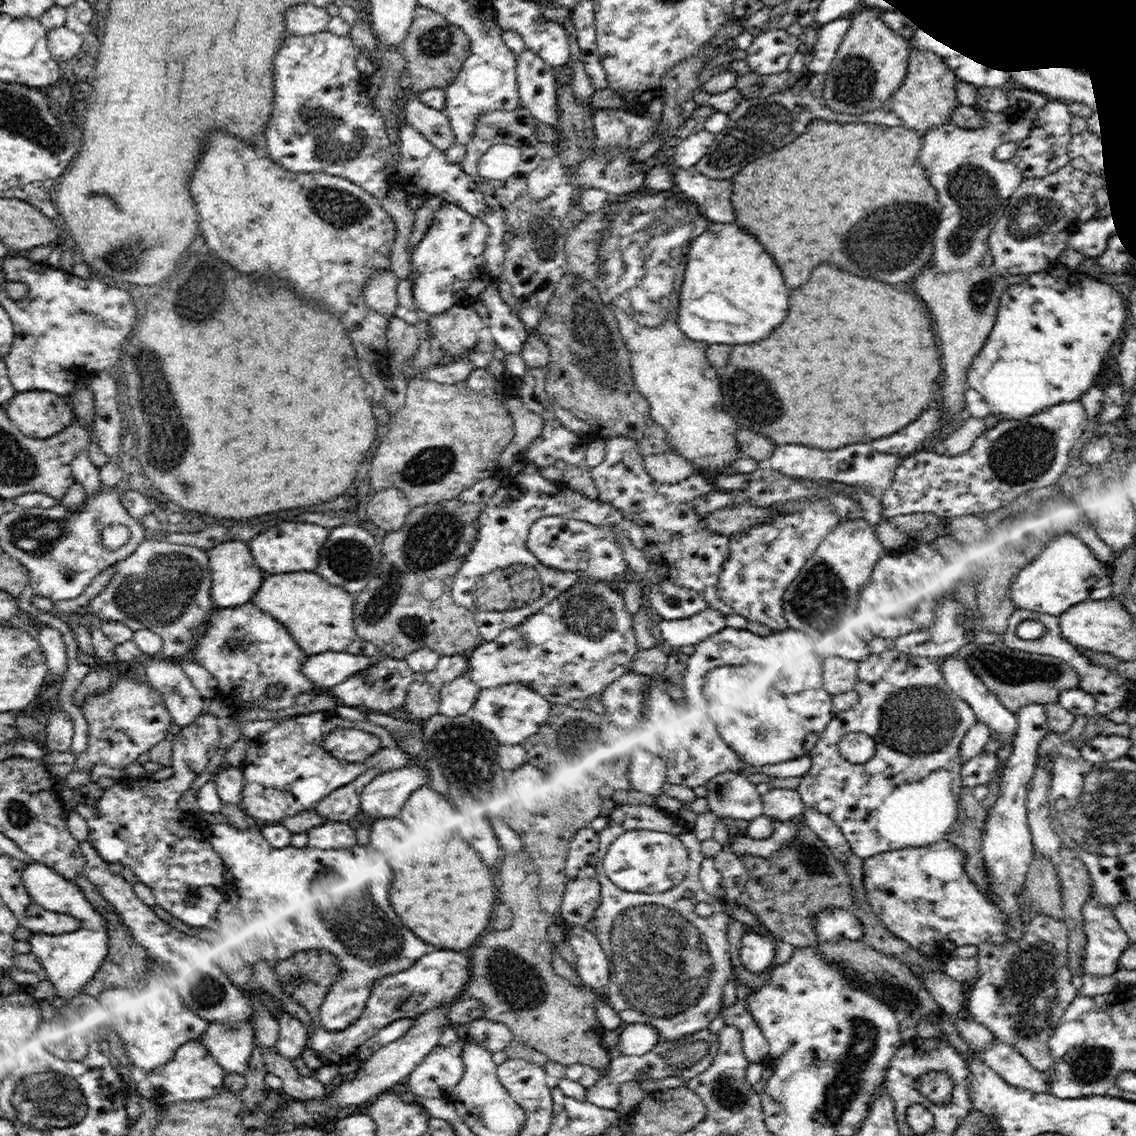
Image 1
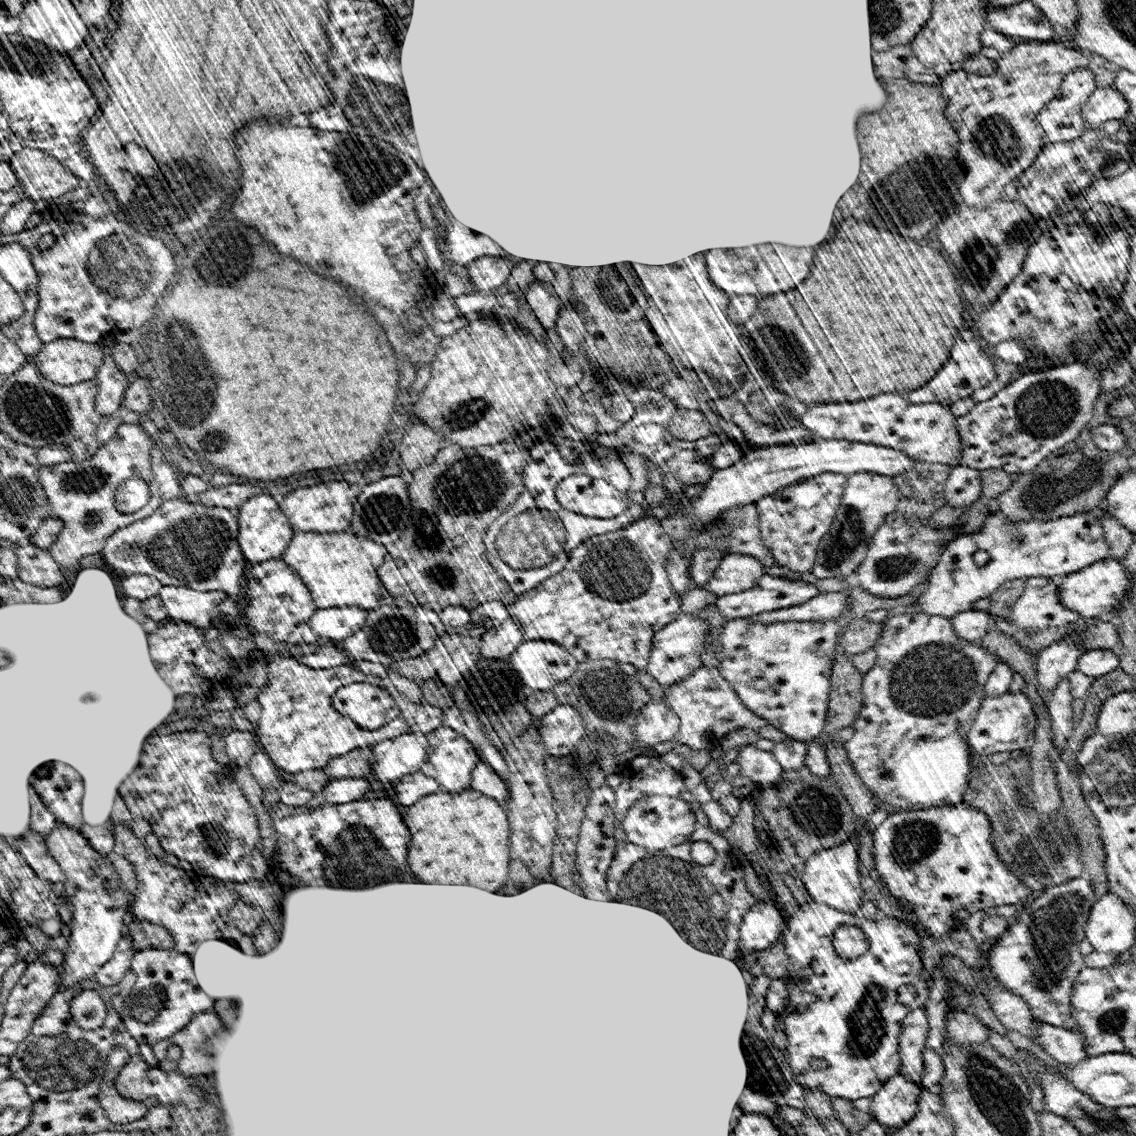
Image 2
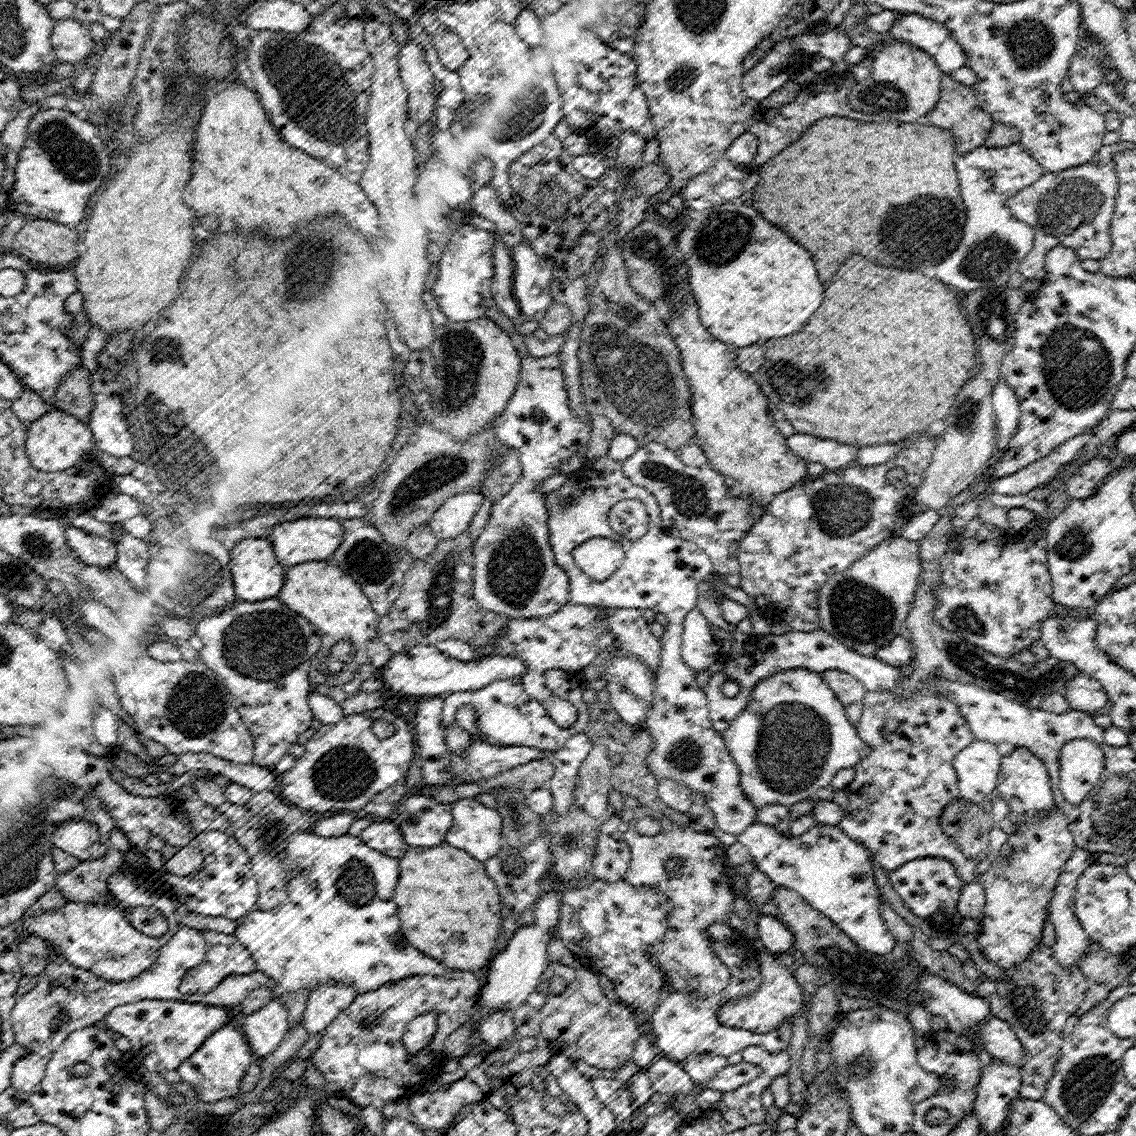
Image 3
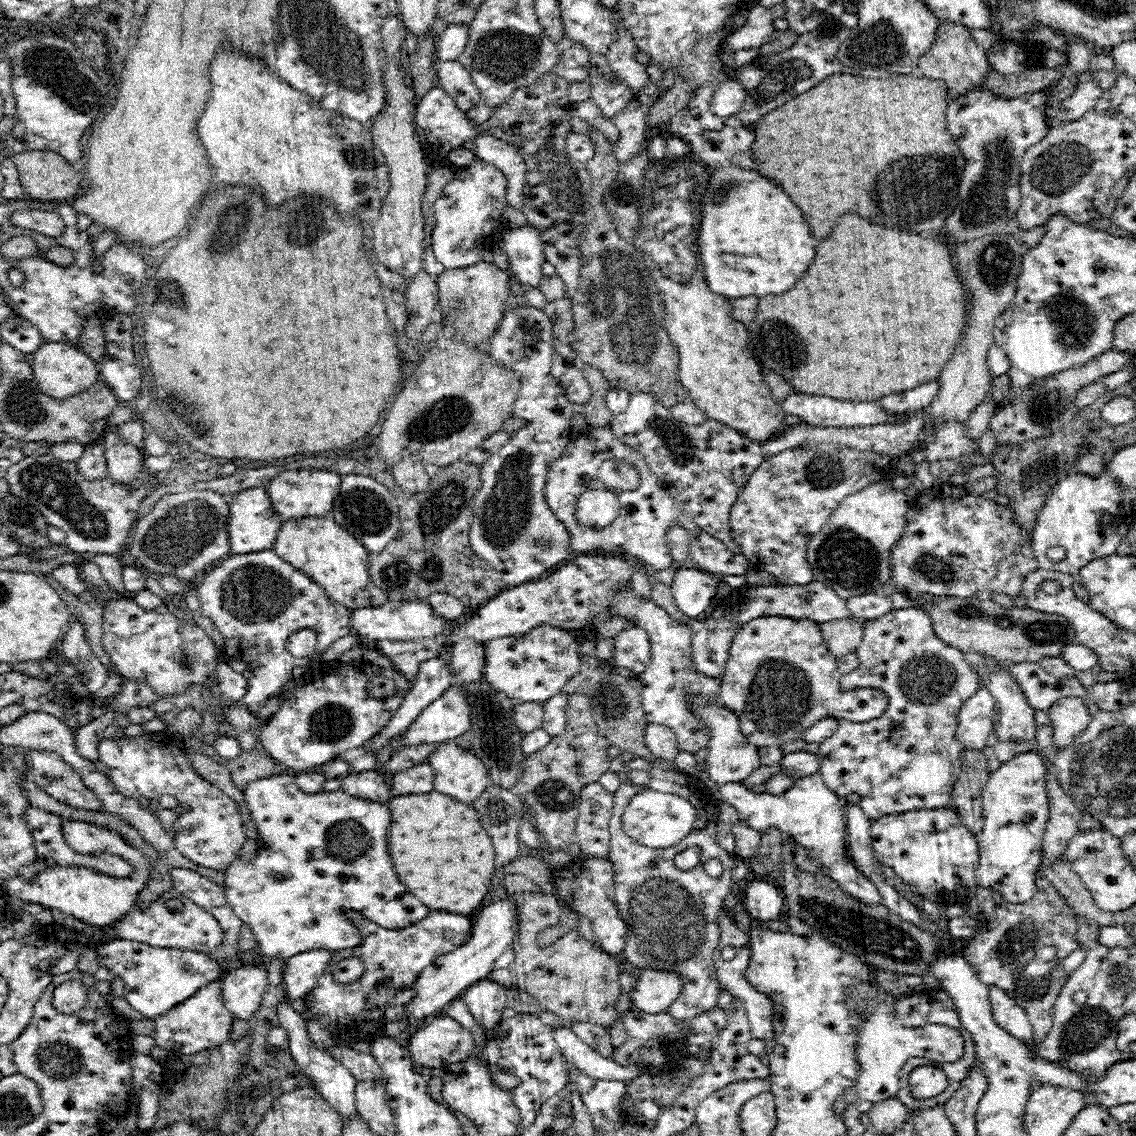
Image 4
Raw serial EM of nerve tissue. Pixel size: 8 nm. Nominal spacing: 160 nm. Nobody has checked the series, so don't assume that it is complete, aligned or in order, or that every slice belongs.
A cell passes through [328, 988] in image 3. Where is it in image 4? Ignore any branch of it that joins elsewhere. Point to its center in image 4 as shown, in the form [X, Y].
[301, 973]

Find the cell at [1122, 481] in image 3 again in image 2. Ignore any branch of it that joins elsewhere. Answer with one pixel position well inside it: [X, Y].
[1056, 547]

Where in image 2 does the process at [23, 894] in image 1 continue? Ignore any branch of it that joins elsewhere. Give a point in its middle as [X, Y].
[33, 849]

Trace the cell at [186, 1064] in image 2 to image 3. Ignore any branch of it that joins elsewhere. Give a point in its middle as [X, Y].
[215, 1072]

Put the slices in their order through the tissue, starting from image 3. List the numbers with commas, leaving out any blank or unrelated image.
3, 4, 1, 2

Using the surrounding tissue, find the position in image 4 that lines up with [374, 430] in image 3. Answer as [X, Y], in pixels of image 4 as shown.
[366, 379]

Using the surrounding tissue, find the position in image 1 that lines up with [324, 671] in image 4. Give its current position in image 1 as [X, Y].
[299, 719]

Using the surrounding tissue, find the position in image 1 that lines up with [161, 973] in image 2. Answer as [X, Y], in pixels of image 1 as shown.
[148, 1011]

